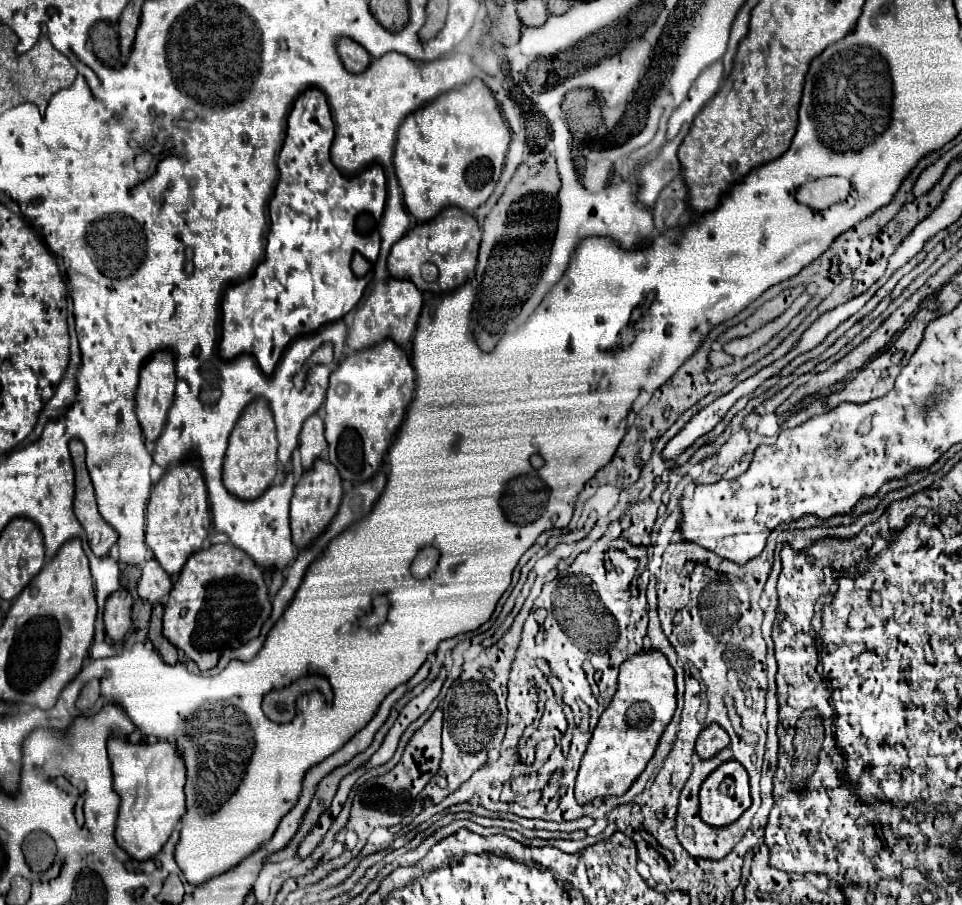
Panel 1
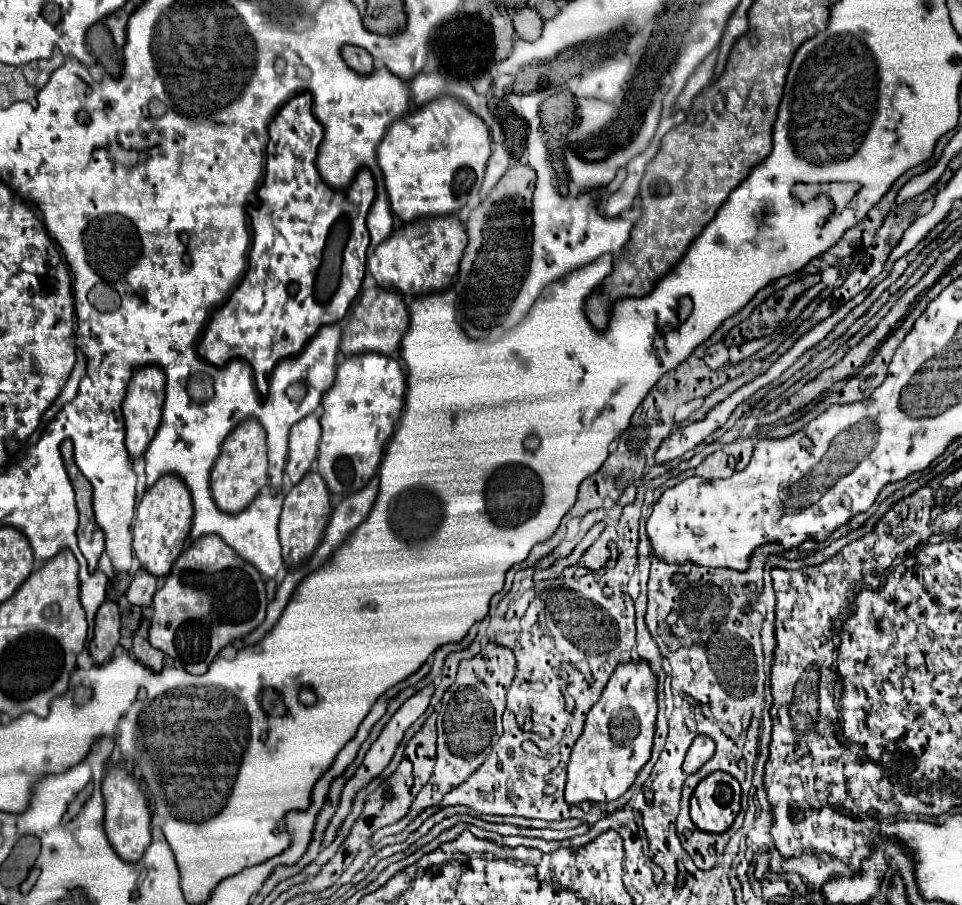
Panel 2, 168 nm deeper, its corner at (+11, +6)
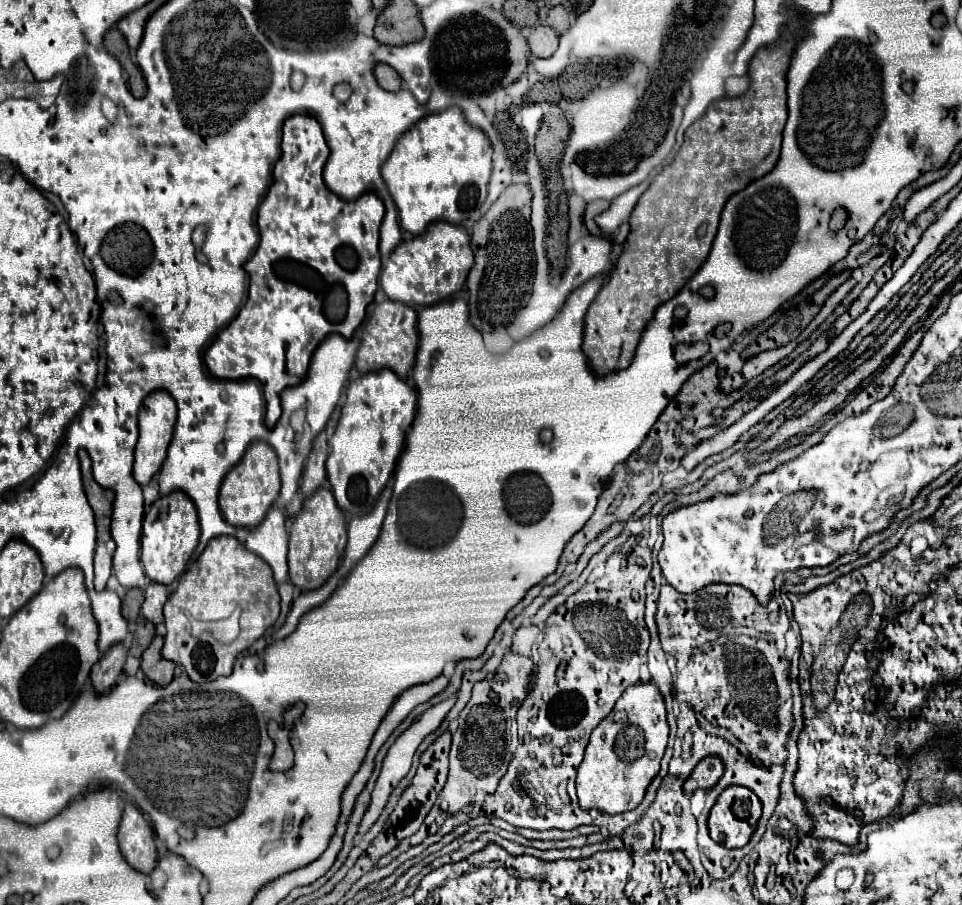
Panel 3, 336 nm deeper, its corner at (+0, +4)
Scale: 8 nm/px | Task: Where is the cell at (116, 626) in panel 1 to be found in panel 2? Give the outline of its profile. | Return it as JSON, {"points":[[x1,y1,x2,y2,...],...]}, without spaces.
{"points":[[114,600,102,602,98,614,96,614,96,626,94,626,94,638,88,644,90,654,96,662,104,662,112,656,116,644,120,640,120,610]]}

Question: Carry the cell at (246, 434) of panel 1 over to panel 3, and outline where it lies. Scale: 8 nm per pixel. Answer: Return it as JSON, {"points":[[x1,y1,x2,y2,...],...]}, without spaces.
{"points":[[253,442,245,456,239,460,237,466,231,468,227,478,223,480,221,492,219,492,219,508,225,516,225,520,239,528,255,528,265,518,267,510,279,496,281,480,279,480,279,464,273,448,265,442]]}

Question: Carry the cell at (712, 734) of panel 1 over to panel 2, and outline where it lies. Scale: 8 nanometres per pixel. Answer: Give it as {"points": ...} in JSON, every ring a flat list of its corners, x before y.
{"points":[[704,734,696,736,690,750,688,750,688,754,686,754,682,770,686,774,696,772,704,762,708,762,708,758,712,758,712,754,714,754,714,742,710,738,706,738]]}

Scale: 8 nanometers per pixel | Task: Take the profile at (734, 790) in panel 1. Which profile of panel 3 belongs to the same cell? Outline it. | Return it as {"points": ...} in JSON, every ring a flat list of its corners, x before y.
{"points":[[729,786,709,814,709,834,725,848,741,848,749,842,761,816,761,800,743,786]]}

